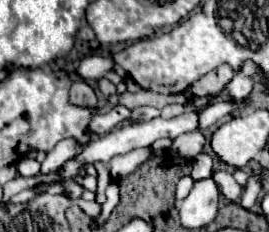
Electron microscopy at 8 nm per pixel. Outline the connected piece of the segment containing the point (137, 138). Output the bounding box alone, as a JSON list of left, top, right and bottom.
[57,109,199,183]

